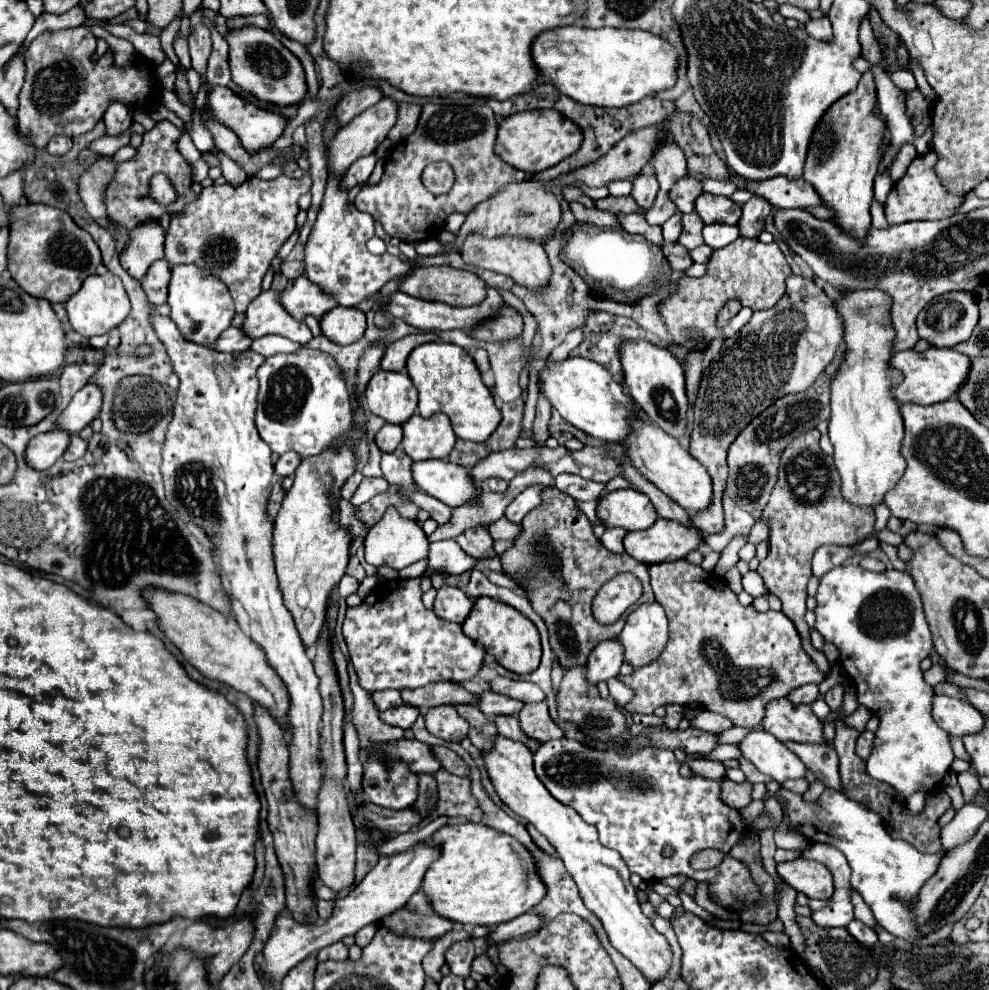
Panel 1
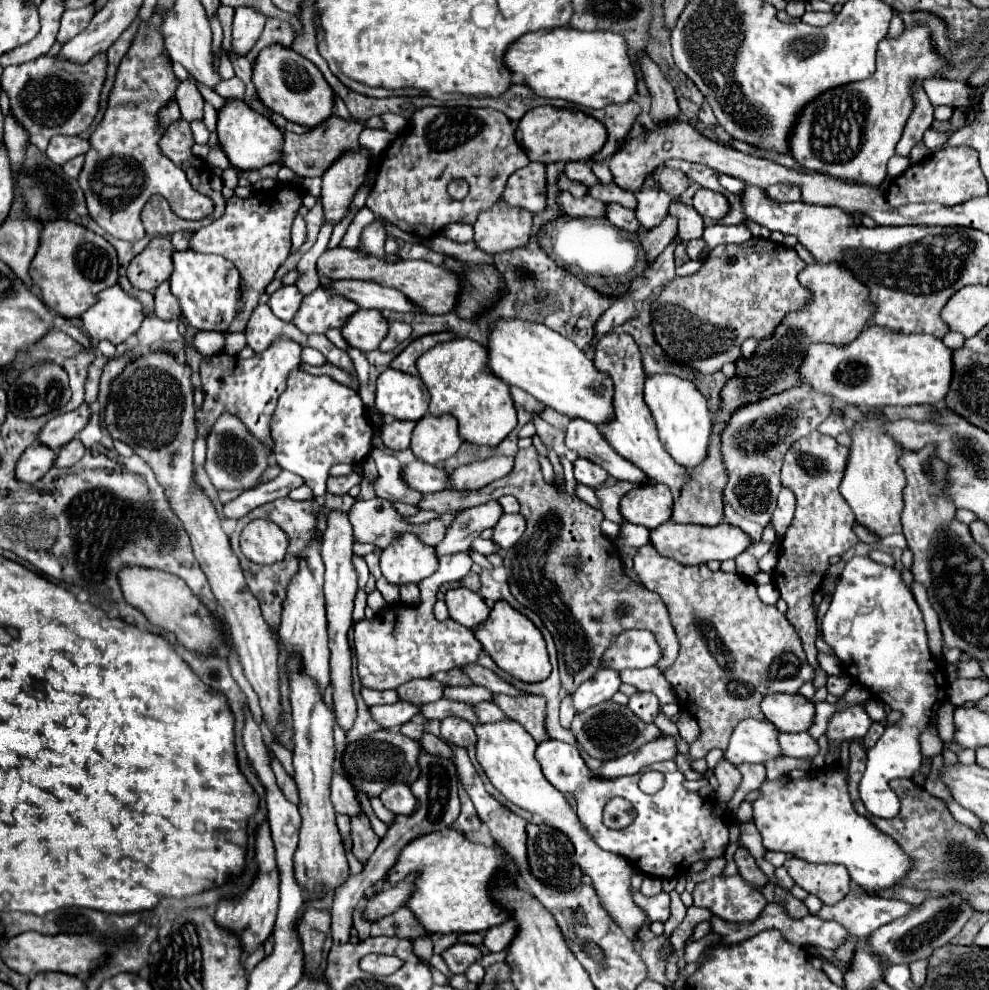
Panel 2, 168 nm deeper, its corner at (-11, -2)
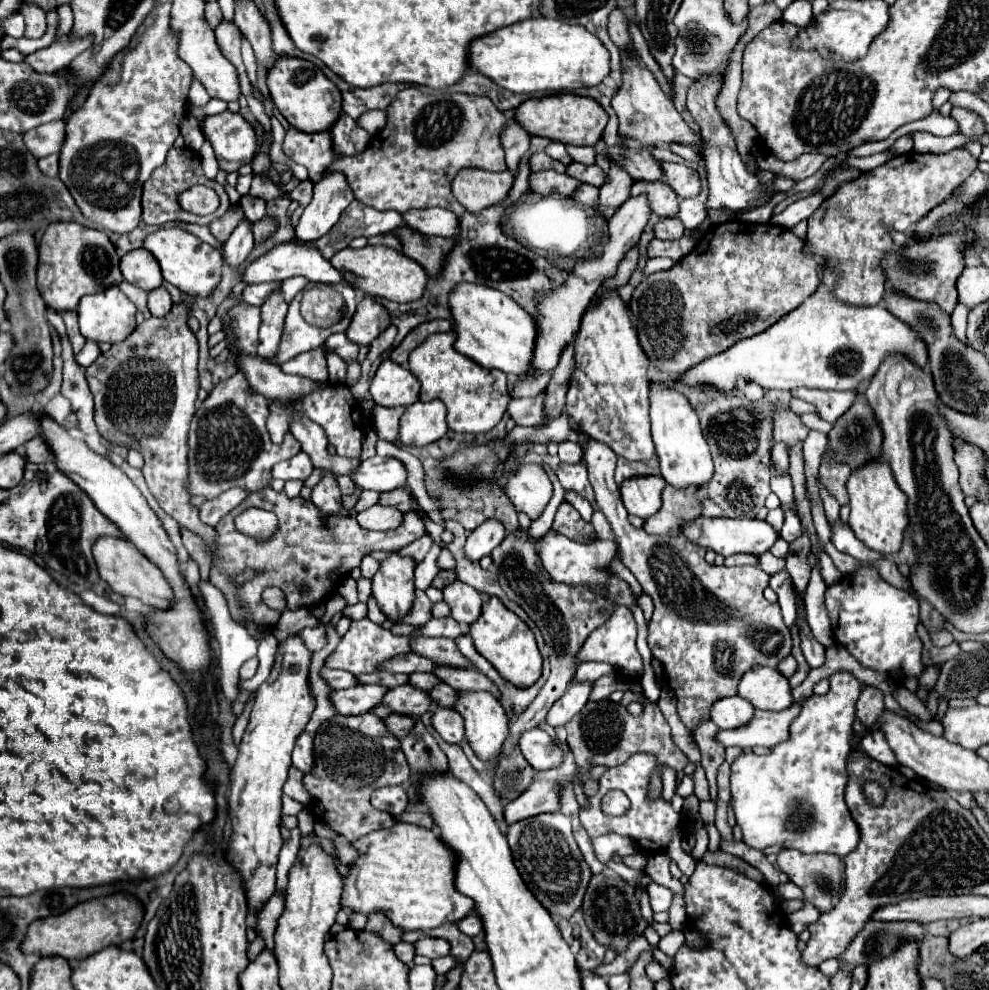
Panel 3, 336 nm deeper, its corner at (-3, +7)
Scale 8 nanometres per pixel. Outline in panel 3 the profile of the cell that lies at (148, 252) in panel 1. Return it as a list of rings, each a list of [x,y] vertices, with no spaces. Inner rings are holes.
[[[146,249],[128,251],[120,261],[120,271],[128,283],[132,283],[144,291],[152,291],[154,287],[162,285],[160,265],[154,255],[146,253]]]

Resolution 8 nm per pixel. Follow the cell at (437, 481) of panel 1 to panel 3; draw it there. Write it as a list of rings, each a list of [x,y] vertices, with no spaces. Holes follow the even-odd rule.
[[[376,455],[372,459],[362,461],[360,469],[354,475],[354,483],[362,489],[386,493],[398,487],[406,487],[406,477],[408,477],[408,471],[402,461]]]

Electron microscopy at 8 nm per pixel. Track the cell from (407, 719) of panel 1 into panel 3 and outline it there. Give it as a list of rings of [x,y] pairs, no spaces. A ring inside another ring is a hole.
[[[358,685],[352,689],[334,691],[332,703],[342,715],[358,715],[378,707],[382,703],[384,693],[388,693],[388,689],[382,685]]]

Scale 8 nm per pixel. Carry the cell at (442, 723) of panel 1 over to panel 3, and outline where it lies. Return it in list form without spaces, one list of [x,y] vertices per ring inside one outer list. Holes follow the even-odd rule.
[[[436,707],[432,715],[432,727],[448,743],[460,743],[464,739],[464,721],[456,709]]]

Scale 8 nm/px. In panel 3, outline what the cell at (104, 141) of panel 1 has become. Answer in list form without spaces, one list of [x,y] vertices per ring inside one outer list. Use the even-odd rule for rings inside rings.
[[[50,121],[44,123],[28,133],[24,133],[24,143],[36,157],[48,157],[52,153],[60,153],[64,133],[66,133],[66,121]]]

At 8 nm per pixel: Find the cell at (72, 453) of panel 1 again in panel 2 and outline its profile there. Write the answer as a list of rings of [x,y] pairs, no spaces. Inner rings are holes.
[[[74,438],[72,442],[68,442],[66,446],[62,446],[62,448],[56,452],[54,466],[56,466],[56,468],[70,468],[70,466],[74,466],[82,456],[84,456],[84,444],[82,444],[78,438]]]

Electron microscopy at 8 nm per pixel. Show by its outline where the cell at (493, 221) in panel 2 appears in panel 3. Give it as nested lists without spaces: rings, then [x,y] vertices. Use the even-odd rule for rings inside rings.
[[[462,169],[452,181],[452,191],[466,211],[480,213],[490,205],[504,203],[512,183],[514,177],[510,171],[490,173],[482,169]]]

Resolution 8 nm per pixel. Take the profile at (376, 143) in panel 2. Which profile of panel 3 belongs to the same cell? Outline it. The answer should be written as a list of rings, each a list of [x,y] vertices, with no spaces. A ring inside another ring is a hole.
[[[284,243],[274,247],[272,251],[268,251],[266,255],[262,255],[260,259],[256,259],[252,265],[246,267],[242,281],[246,283],[264,283],[264,281],[284,281],[290,277],[306,277],[308,281],[314,283],[326,283],[326,285],[338,285],[338,283],[346,283],[352,285],[350,281],[346,281],[342,277],[342,273],[338,273],[338,269],[334,269],[330,265],[330,261],[326,261],[322,257],[322,253],[318,253],[318,249],[314,249],[314,245],[300,245],[300,243]]]

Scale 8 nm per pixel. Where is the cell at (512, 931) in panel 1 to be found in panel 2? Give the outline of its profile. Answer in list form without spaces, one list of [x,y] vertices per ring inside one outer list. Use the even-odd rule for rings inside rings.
[[[506,920],[484,932],[484,944],[488,946],[490,952],[500,952],[510,944],[510,940],[514,938],[514,932],[516,932],[516,922]]]

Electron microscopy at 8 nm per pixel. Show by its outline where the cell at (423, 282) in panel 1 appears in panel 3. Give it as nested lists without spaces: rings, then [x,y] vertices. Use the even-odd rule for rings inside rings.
[[[366,245],[362,249],[346,247],[346,249],[340,249],[330,259],[330,263],[338,271],[342,271],[348,281],[358,283],[358,289],[362,289],[364,293],[378,295],[378,297],[384,297],[384,299],[390,299],[396,303],[416,301],[428,285],[428,273],[426,273],[426,269],[422,269],[422,265],[414,263],[404,253],[390,249],[386,245]]]

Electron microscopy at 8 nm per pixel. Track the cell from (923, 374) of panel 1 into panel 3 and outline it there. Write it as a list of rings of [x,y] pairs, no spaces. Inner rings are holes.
[[[828,265],[828,269],[822,271],[822,283],[816,289],[816,293],[812,297],[808,297],[798,309],[794,309],[792,313],[782,317],[778,323],[774,323],[764,333],[742,339],[742,341],[734,343],[732,347],[728,347],[726,351],[722,351],[714,357],[708,357],[700,365],[688,369],[686,373],[680,375],[682,381],[686,381],[690,385],[710,385],[720,391],[730,391],[732,387],[736,387],[738,377],[756,381],[760,387],[766,387],[766,389],[788,389],[790,391],[790,389],[798,389],[798,387],[808,387],[808,389],[850,391],[862,383],[868,383],[870,377],[874,377],[874,373],[878,371],[878,365],[890,355],[910,357],[910,361],[914,361],[914,365],[918,365],[920,369],[924,369],[928,365],[926,343],[922,341],[922,337],[918,337],[918,333],[914,329],[910,329],[904,321],[900,321],[898,317],[894,317],[894,313],[890,313],[888,309],[884,309],[880,305],[852,307],[848,303],[834,299],[834,295],[832,295],[834,283],[836,283],[834,269],[830,269],[830,265]]]

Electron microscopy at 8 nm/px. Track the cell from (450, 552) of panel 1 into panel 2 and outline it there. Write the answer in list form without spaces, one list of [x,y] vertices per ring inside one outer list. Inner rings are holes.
[[[466,552],[442,556],[438,560],[438,570],[418,584],[422,600],[418,606],[388,606],[384,612],[376,614],[374,620],[362,620],[354,624],[354,654],[362,686],[388,690],[414,678],[428,678],[430,674],[476,662],[482,646],[476,640],[474,630],[454,620],[438,622],[432,614],[438,588],[444,582],[464,578],[470,572],[470,566],[472,560]]]

